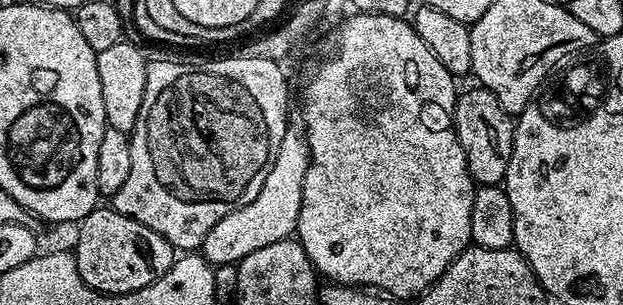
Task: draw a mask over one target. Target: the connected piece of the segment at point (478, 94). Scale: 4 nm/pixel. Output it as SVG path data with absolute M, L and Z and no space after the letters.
M480 86L472 87L458 95L453 108L453 128L457 131L459 146L463 146L474 181L478 185L500 185L507 174L507 162L511 162L515 120L507 110L503 110L503 106L499 106L499 98L495 98L495 94Z

